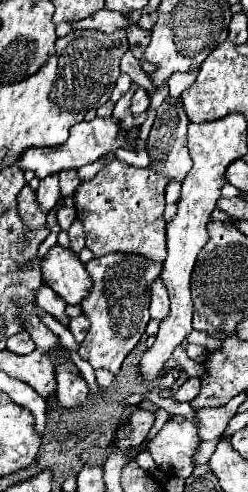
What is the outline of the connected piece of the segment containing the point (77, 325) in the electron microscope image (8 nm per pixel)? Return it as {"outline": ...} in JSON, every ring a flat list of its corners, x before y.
{"outline":[[78,316,78,318,72,318,70,320,70,332,74,334,74,338,76,338,76,342,78,344,82,344,82,340,84,340,84,336,86,336,86,332,90,330,90,322,88,322,88,318,86,316]]}

